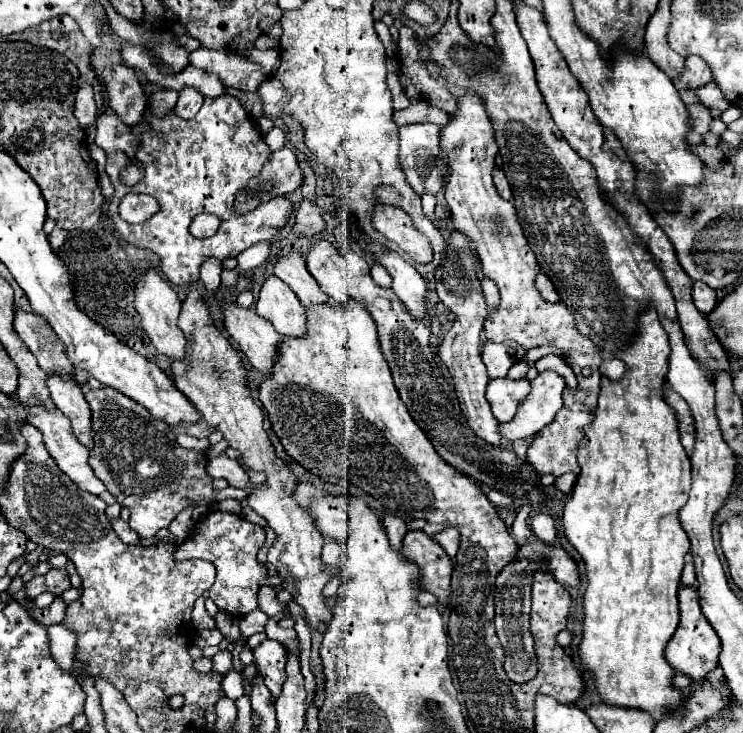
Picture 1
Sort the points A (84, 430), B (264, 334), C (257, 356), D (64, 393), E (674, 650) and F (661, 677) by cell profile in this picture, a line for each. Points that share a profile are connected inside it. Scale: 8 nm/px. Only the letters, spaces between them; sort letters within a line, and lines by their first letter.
A D
B C
E
F

